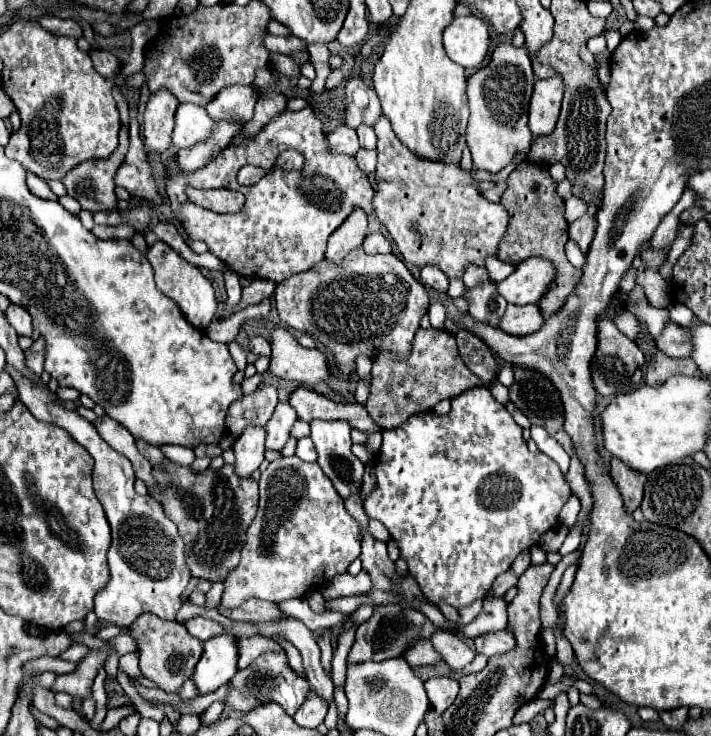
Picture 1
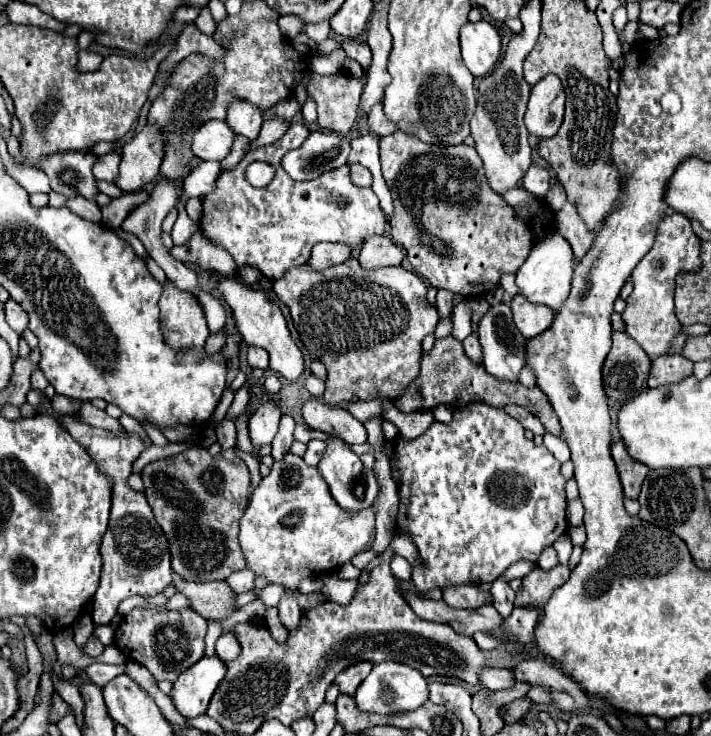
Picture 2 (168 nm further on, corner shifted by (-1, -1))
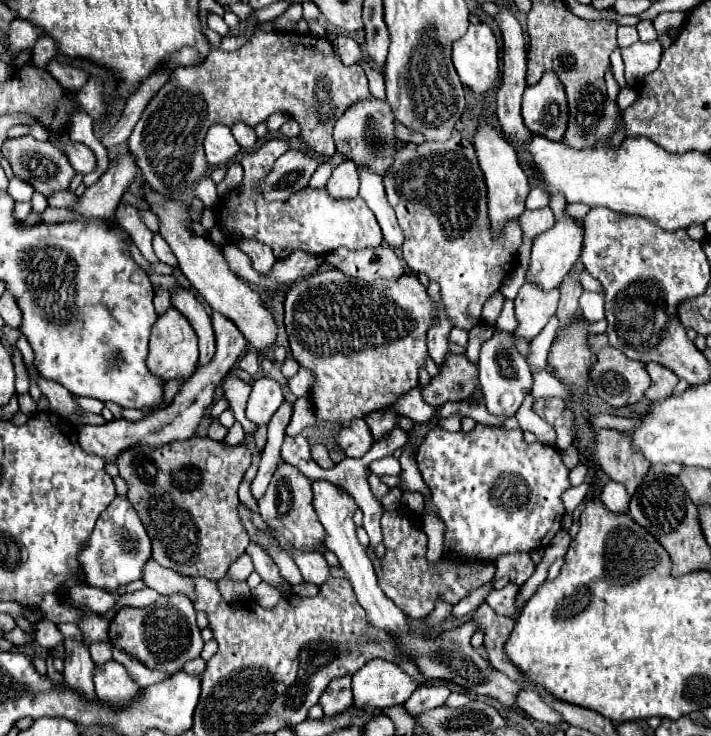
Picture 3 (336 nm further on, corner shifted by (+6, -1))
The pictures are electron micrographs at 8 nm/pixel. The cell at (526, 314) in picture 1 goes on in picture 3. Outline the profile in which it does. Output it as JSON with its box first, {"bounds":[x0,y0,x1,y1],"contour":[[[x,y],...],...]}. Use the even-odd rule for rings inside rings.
{"bounds":[514,283,560,341],"contour":[[[524,283],[514,299],[516,319],[518,319],[518,327],[514,335],[526,341],[534,339],[544,329],[550,315],[556,311],[558,297],[560,297],[558,289],[544,293],[542,289],[530,283]]]}

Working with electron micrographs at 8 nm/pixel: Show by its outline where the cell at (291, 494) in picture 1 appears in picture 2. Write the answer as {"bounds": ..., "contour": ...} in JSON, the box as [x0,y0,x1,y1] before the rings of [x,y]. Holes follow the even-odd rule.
{"bounds":[239,453,375,587],"contour":[[[293,453],[273,463],[271,473],[253,491],[251,503],[239,521],[239,543],[247,559],[247,569],[267,577],[271,583],[297,587],[305,577],[319,577],[325,571],[339,569],[367,545],[375,533],[375,507],[351,519],[347,511],[335,507],[335,499],[331,499],[325,485],[319,469]]]}

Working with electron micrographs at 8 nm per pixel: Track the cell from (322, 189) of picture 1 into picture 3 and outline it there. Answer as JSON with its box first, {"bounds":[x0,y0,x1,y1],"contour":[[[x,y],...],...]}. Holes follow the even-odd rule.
{"bounds":[214,139,384,259],"contour":[[[268,139],[258,149],[242,155],[244,179],[238,187],[230,189],[222,195],[214,207],[218,219],[228,209],[228,227],[222,227],[224,233],[230,233],[232,239],[256,239],[268,247],[276,259],[286,259],[292,251],[302,249],[318,255],[332,253],[340,247],[346,249],[362,249],[362,247],[378,247],[384,239],[380,235],[380,225],[372,215],[370,207],[364,199],[332,199],[328,191],[322,189],[300,189],[290,195],[288,201],[266,201],[260,183],[270,175],[274,161],[288,151],[286,139]]]}

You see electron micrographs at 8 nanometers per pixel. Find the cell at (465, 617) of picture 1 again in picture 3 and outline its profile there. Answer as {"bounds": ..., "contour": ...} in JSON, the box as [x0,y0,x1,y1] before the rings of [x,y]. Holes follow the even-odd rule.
{"bounds":[320,675,352,715],"contour":[[[344,675],[344,679],[332,679],[320,697],[320,705],[324,715],[338,715],[352,707],[352,675]]]}

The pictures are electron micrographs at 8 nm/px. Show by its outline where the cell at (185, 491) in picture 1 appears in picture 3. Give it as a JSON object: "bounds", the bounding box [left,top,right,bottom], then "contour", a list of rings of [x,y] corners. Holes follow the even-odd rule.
{"bounds":[116,437,250,581],"contour":[[[208,437],[174,441],[158,449],[136,445],[124,451],[116,465],[128,483],[128,499],[152,539],[152,557],[162,567],[218,581],[250,545],[238,513],[238,485],[250,467],[250,451],[244,445],[230,447]]]}

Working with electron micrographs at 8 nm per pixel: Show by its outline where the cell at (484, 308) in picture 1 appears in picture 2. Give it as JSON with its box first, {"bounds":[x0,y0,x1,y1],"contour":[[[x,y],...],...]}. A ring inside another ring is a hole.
{"bounds":[479,303,527,383],"contour":[[[499,303],[487,311],[487,315],[479,323],[479,341],[483,347],[483,367],[487,369],[487,373],[499,381],[517,383],[521,369],[527,365],[527,361],[525,361],[527,339],[515,327],[513,317],[511,317],[511,309],[507,305]]]}

